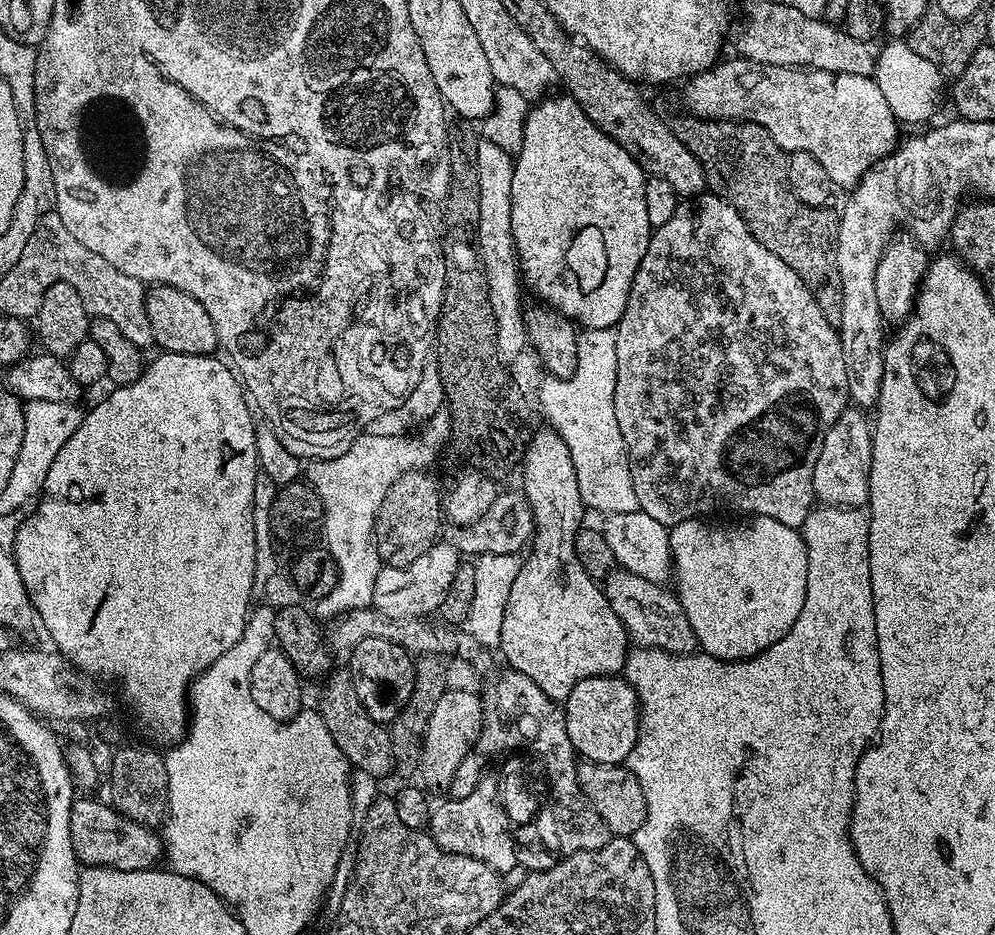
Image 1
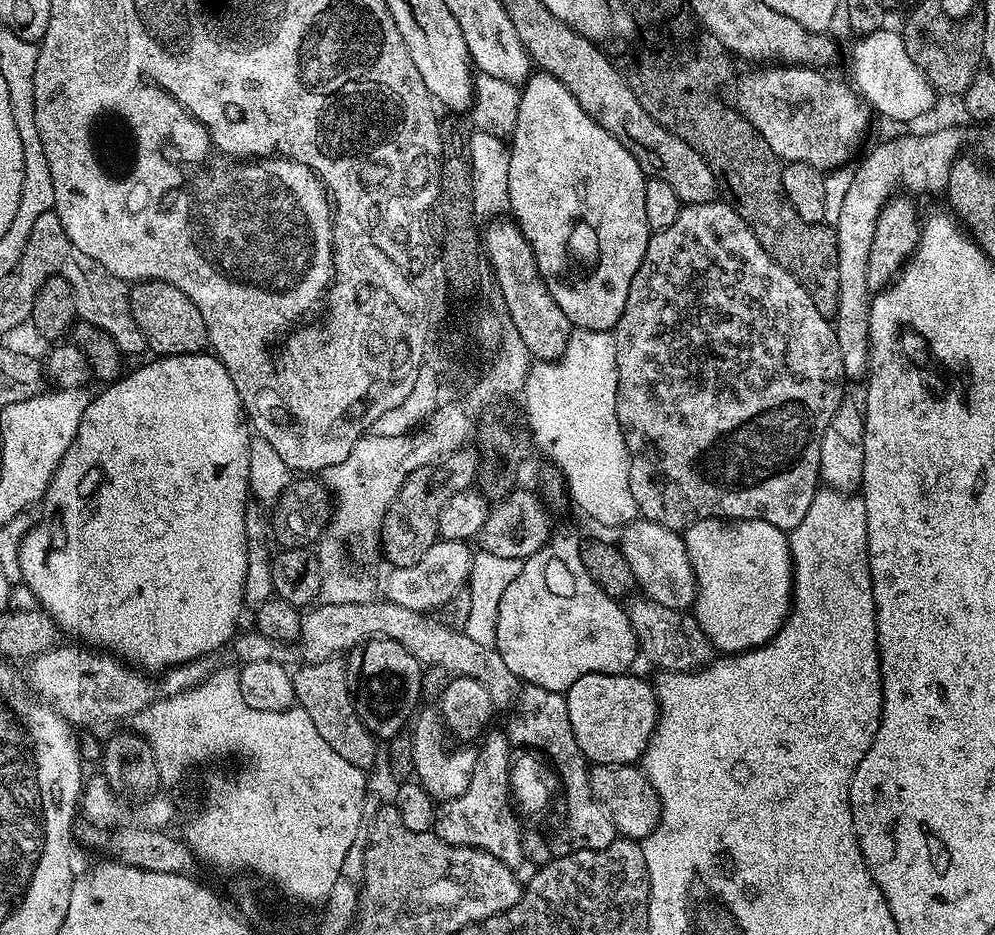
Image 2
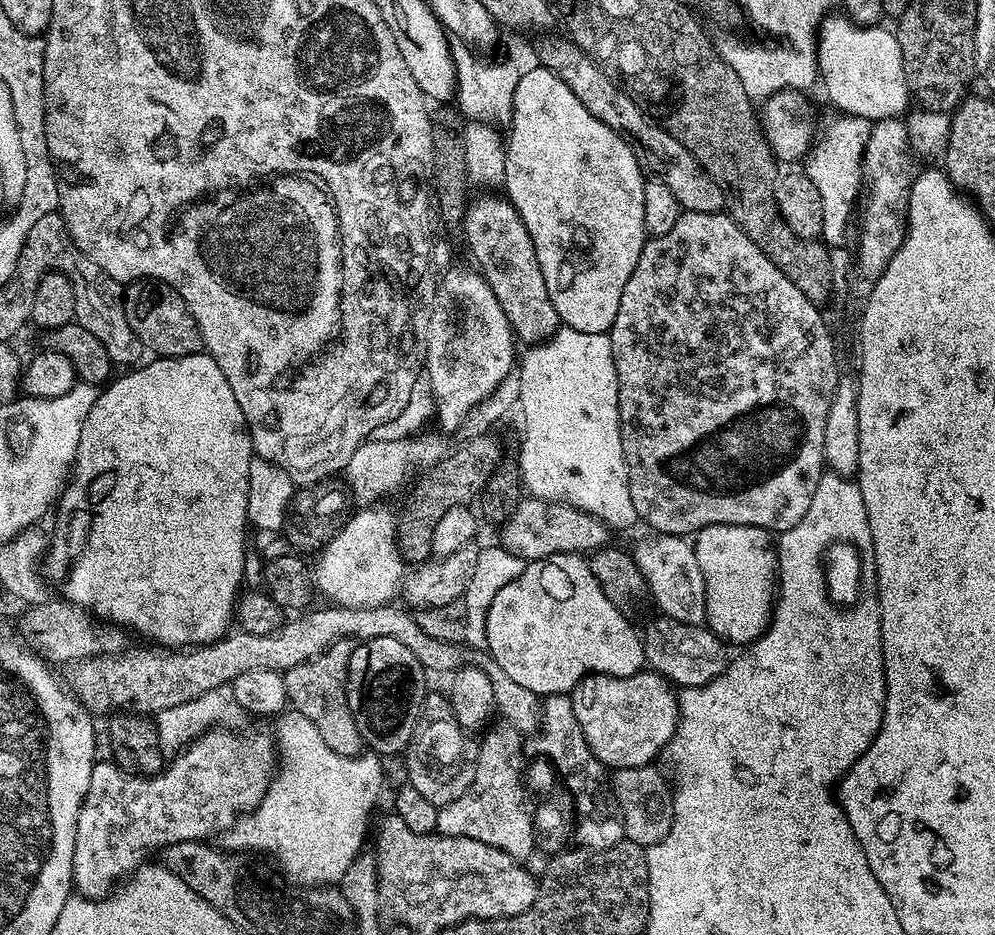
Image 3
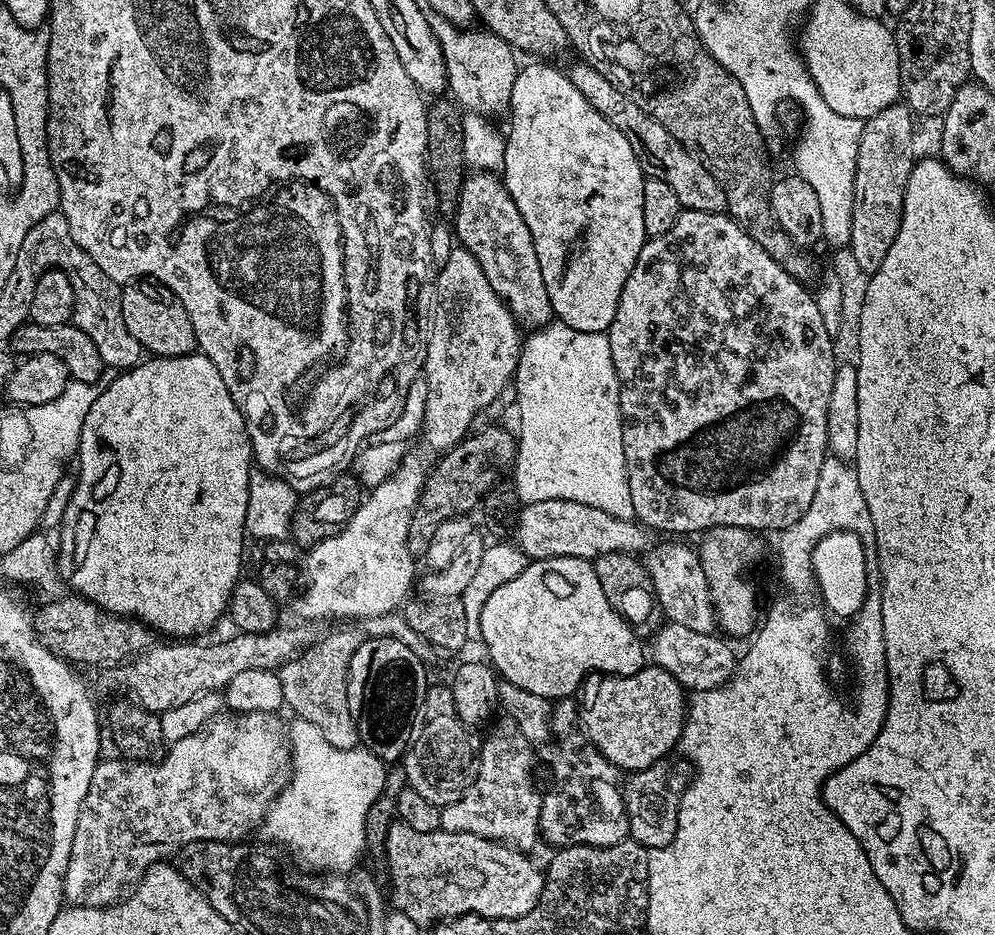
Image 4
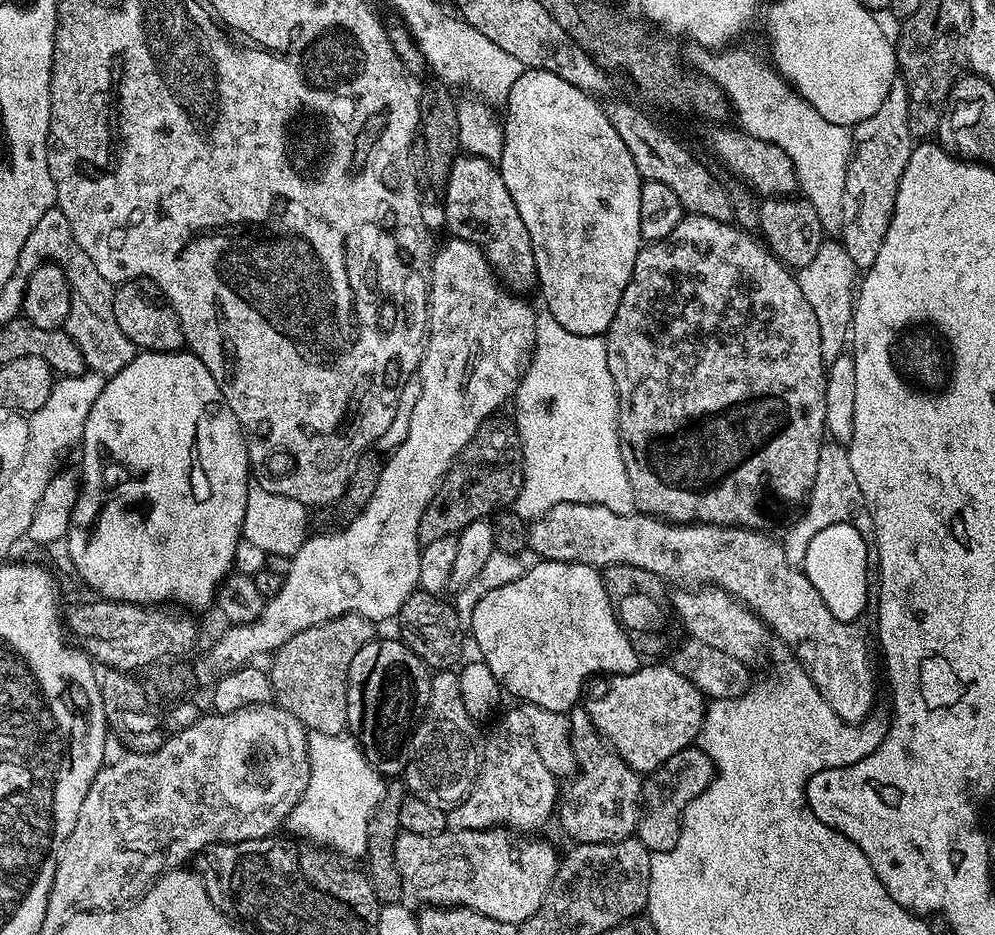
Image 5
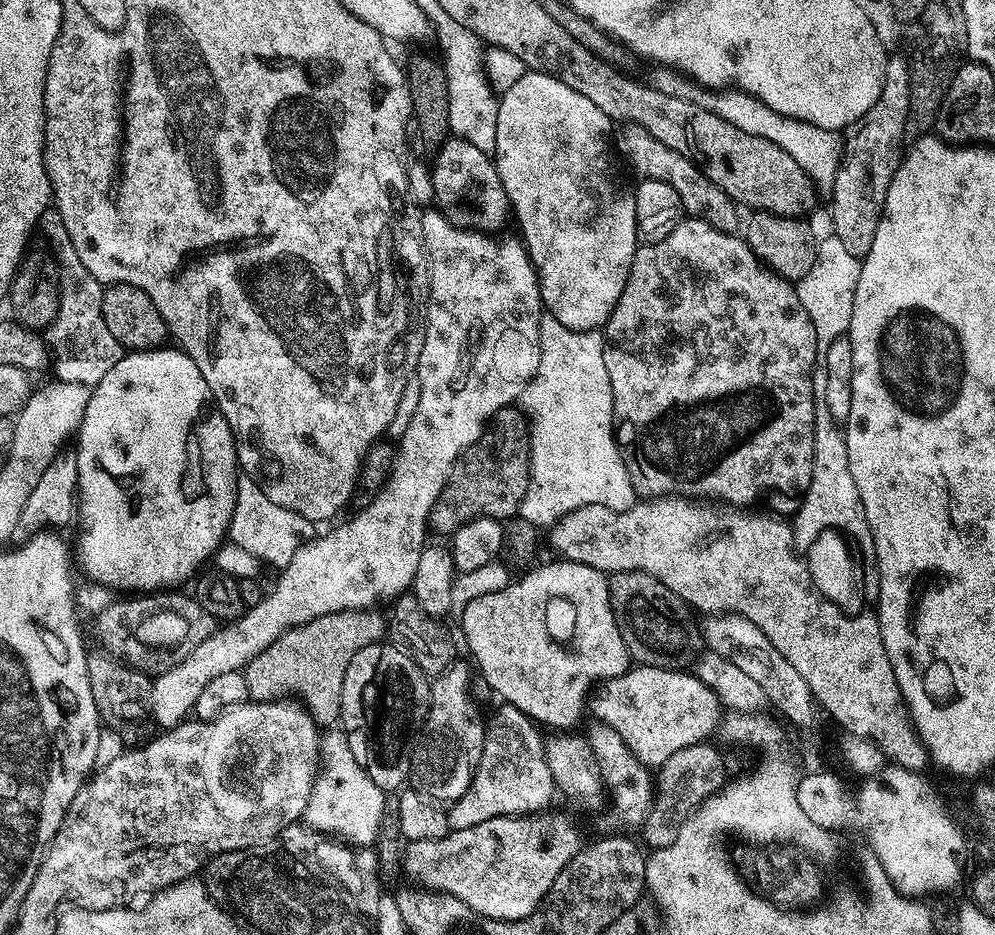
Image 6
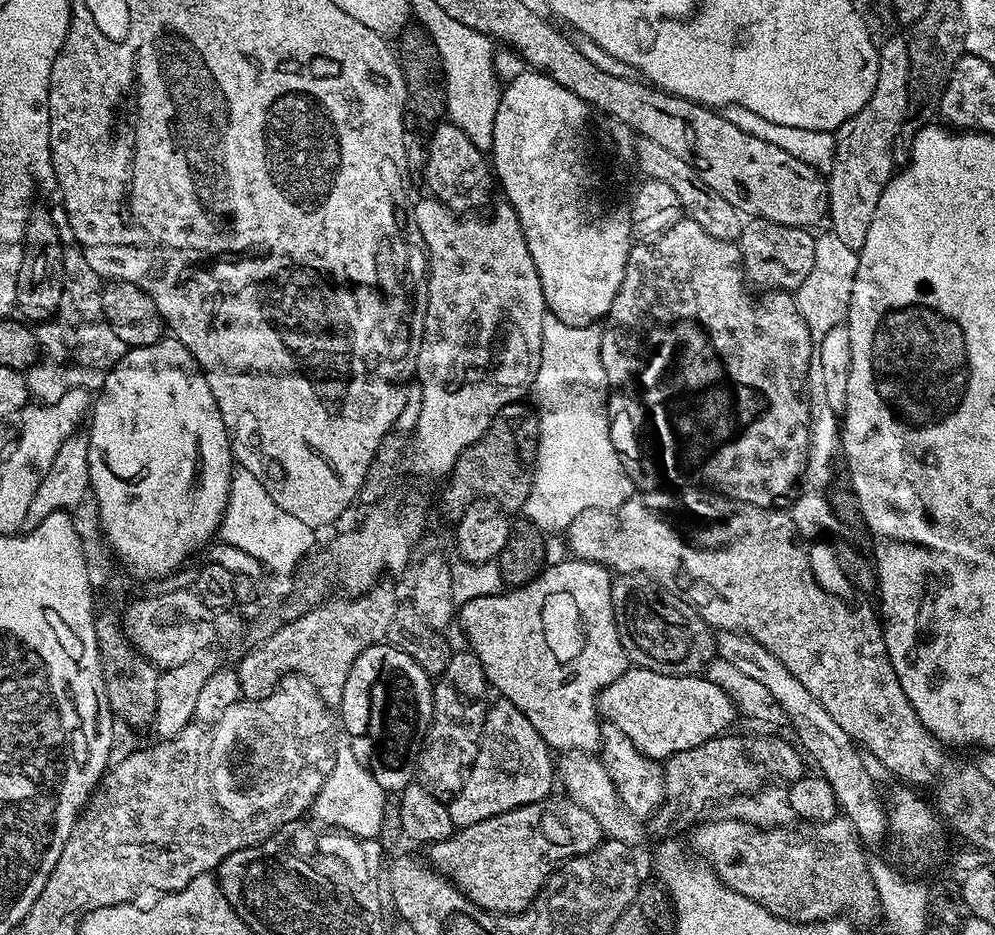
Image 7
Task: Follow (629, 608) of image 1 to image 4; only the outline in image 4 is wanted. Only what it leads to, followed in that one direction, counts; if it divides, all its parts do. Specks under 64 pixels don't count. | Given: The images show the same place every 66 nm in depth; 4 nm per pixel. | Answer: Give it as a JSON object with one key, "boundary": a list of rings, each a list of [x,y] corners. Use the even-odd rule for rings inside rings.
{"boundary":[[[664,622],[652,640],[652,648],[650,644],[651,663],[666,670],[685,689],[705,692],[711,688],[720,688],[736,673],[738,656],[737,653],[732,653],[727,639],[724,641],[719,638],[724,639],[709,632],[699,632],[686,626]]]}

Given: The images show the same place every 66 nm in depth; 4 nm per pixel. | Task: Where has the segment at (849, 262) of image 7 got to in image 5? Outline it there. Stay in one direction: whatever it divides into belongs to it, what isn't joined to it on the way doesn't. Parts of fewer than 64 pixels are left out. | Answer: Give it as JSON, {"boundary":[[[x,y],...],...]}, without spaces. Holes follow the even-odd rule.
{"boundary":[[[828,238],[820,244],[813,261],[799,269],[796,274],[799,289],[805,295],[806,302],[809,302],[818,321],[822,358],[825,365],[832,364],[836,357],[843,355],[850,336],[854,307],[852,275],[855,275],[855,272],[856,269],[850,261],[850,256],[846,253],[843,243],[837,239]]]}

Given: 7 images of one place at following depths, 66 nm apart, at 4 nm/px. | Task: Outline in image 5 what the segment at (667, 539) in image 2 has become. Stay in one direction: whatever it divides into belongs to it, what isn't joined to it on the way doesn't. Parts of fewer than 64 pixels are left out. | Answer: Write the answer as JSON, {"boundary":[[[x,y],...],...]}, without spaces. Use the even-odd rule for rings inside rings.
{"boundary":[[[705,586],[695,590],[676,590],[670,596],[675,619],[680,619],[687,635],[698,642],[706,642],[706,646],[714,646],[714,650],[722,650],[722,654],[730,654],[730,658],[738,658],[738,662],[752,666],[764,652],[770,641],[770,632],[760,617],[745,608],[736,597],[720,588]]]}

